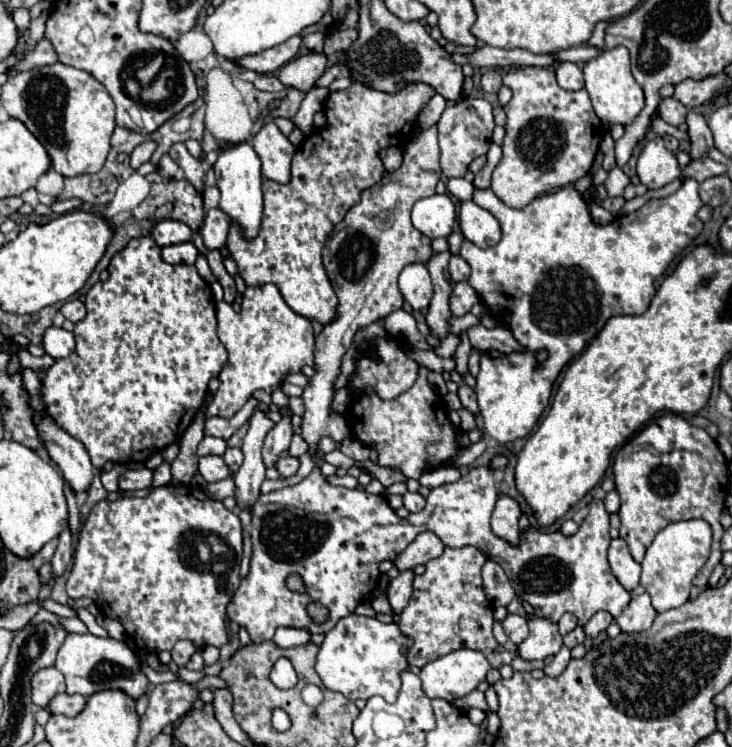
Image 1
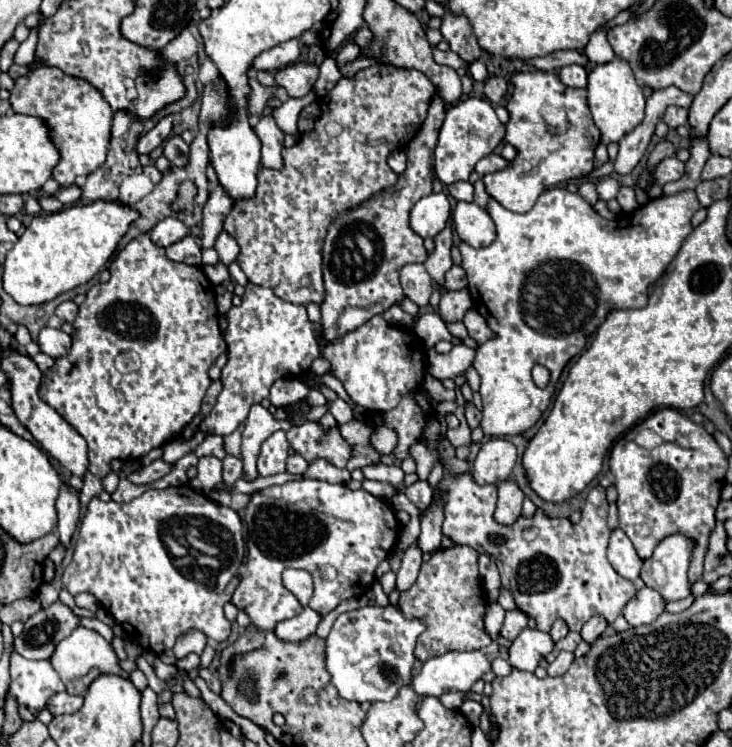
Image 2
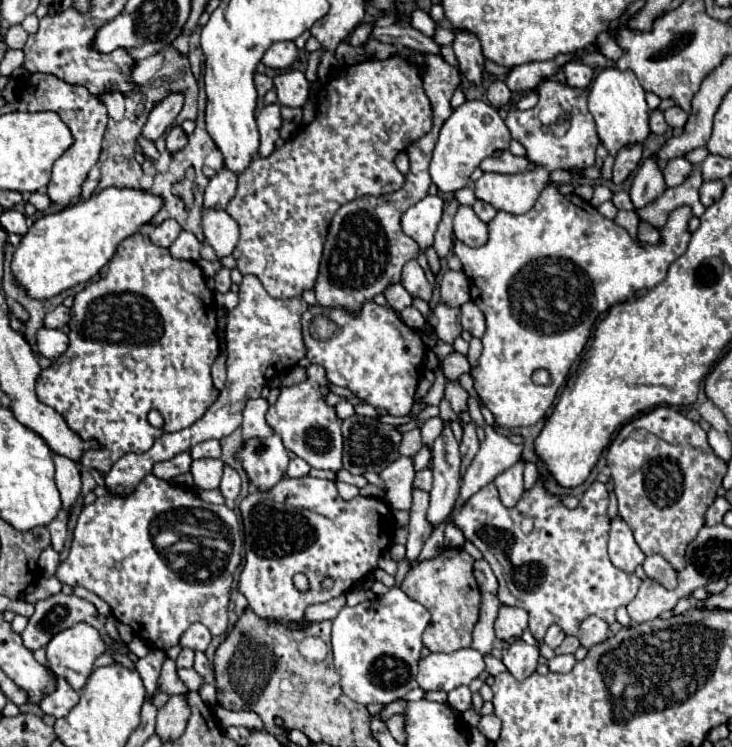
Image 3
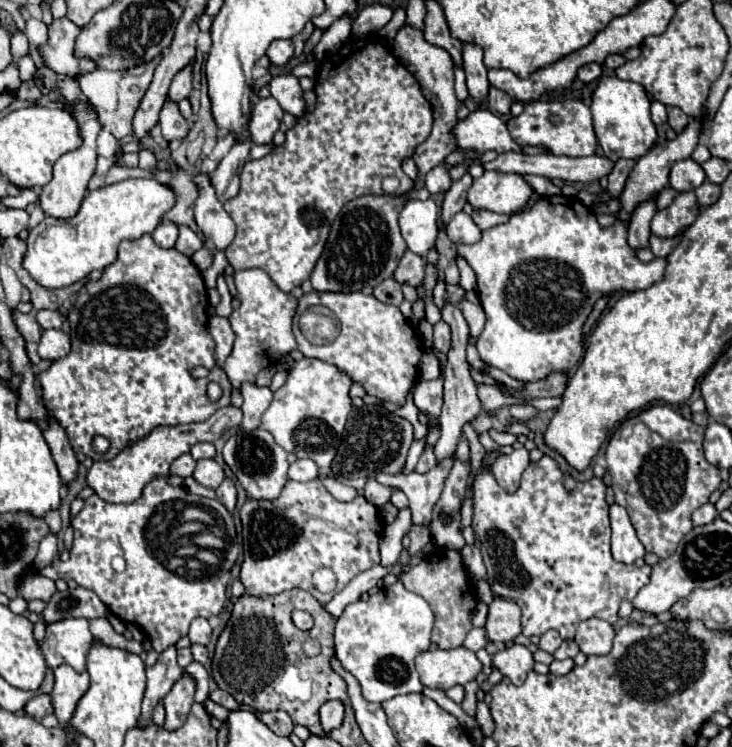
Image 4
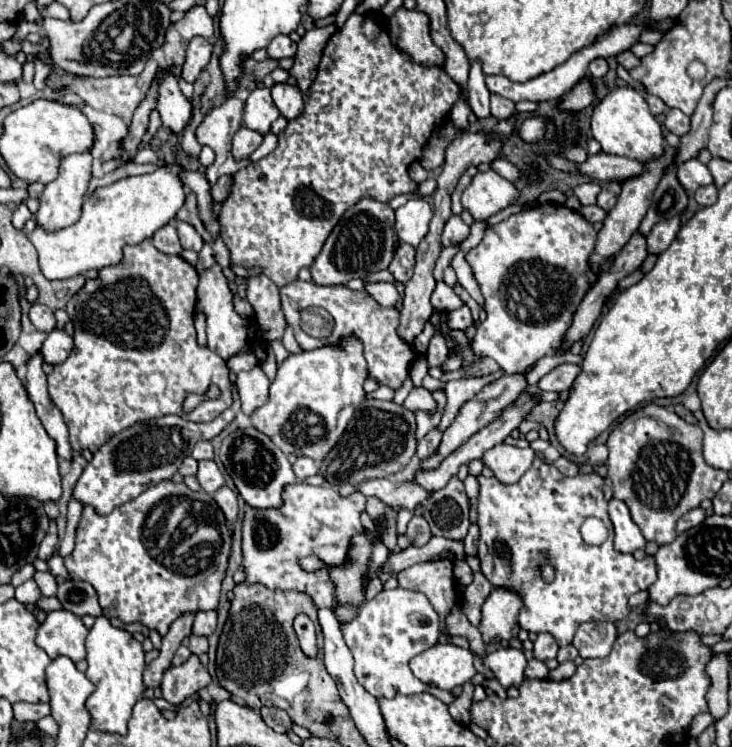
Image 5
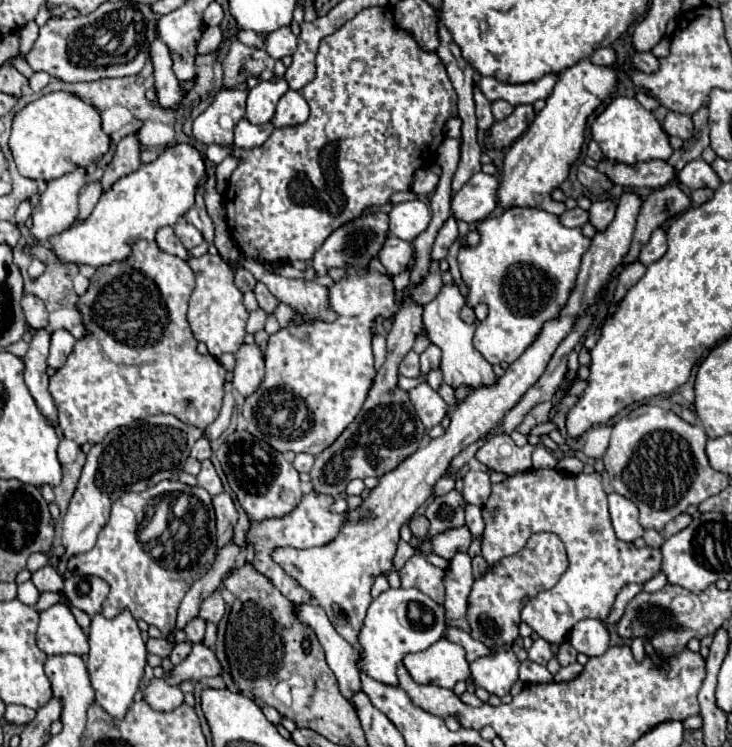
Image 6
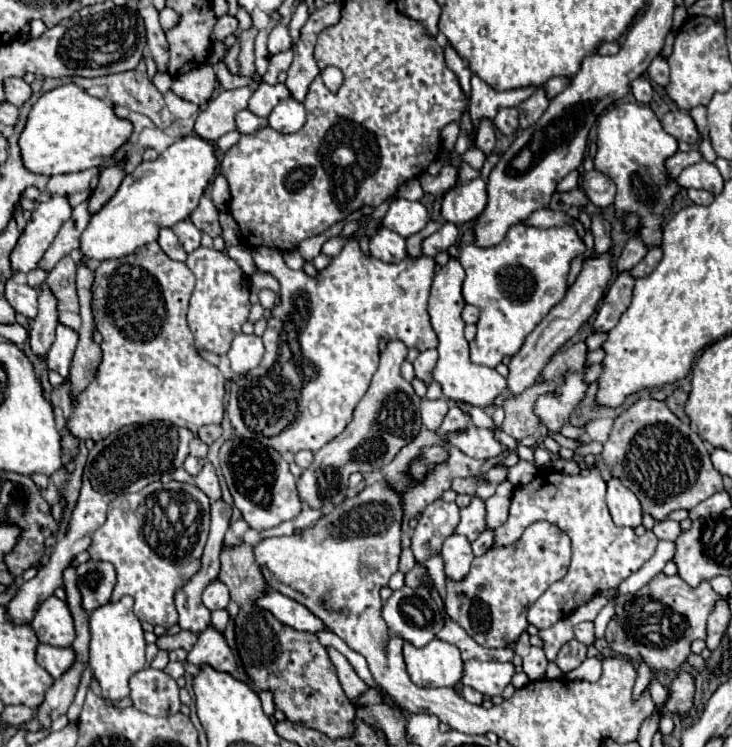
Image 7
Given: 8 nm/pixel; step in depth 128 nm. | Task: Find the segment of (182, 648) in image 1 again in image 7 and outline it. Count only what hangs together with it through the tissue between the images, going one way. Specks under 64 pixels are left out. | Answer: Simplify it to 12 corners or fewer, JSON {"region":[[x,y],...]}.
{"region":[[214,580],[202,592],[204,606],[214,612],[230,602],[228,588]]}

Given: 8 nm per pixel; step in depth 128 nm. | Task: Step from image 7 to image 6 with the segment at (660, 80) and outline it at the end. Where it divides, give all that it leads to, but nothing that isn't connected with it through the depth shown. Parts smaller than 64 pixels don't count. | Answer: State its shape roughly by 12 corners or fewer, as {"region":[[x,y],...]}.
{"region":[[634,52],[632,64],[642,72],[656,72],[658,60],[650,52]]}

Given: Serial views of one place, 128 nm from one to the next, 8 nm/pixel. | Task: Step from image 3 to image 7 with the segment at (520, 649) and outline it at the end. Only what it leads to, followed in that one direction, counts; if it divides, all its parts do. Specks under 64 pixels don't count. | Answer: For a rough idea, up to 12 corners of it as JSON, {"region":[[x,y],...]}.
{"region":[[468,660],[464,686],[500,696],[514,676],[512,662]]}

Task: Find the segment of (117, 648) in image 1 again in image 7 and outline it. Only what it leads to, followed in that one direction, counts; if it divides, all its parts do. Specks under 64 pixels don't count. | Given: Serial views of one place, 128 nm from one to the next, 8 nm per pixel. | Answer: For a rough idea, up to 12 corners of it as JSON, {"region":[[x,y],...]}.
{"region":[[50,596],[32,630],[42,644],[70,648],[76,638],[70,608]]}

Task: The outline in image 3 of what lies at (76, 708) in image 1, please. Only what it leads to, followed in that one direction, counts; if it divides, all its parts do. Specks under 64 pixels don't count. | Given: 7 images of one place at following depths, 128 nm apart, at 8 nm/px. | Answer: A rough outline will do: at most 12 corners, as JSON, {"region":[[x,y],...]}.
{"region":[[64,678],[40,702],[44,714],[64,718],[78,702]]}

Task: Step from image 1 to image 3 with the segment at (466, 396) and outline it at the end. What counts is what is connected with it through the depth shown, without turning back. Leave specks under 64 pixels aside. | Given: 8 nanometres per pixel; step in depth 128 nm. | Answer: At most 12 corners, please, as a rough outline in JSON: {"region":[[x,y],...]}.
{"region":[[474,422],[464,426],[460,440],[462,472],[478,452]]}

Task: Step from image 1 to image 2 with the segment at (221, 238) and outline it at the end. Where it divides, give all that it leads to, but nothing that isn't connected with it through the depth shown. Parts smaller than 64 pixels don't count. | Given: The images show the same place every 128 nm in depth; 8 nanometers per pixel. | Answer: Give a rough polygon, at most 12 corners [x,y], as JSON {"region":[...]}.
{"region":[[216,188],[204,206],[202,248],[212,248],[222,232],[232,200]]}

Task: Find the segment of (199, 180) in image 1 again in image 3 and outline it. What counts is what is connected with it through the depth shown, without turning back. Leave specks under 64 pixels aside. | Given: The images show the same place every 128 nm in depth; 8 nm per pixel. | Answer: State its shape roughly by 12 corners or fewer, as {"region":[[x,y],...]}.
{"region":[[178,126],[166,136],[166,150],[170,154],[188,144],[184,130]]}

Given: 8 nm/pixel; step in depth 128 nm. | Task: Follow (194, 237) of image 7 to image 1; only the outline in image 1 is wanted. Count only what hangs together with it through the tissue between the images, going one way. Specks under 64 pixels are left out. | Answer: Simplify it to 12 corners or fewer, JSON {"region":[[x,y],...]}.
{"region":[[192,242],[162,248],[168,264],[194,264],[198,250]]}

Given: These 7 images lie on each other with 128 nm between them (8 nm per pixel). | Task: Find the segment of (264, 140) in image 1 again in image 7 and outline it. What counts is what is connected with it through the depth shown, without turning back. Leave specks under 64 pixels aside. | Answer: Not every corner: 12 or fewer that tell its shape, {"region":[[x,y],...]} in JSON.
{"region":[[260,82],[248,102],[256,116],[270,116],[290,96],[284,84]]}

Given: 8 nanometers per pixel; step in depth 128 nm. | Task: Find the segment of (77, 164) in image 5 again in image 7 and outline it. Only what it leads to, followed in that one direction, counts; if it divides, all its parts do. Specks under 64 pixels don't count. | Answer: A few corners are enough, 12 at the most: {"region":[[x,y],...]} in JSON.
{"region":[[66,196],[36,204],[12,270],[30,272],[72,216]]}

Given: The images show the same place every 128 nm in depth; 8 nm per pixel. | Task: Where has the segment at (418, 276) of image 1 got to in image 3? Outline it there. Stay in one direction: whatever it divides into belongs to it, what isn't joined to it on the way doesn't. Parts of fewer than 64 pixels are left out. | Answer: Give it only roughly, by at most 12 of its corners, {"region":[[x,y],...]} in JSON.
{"region":[[416,260],[404,264],[402,286],[414,298],[430,300],[432,286]]}

